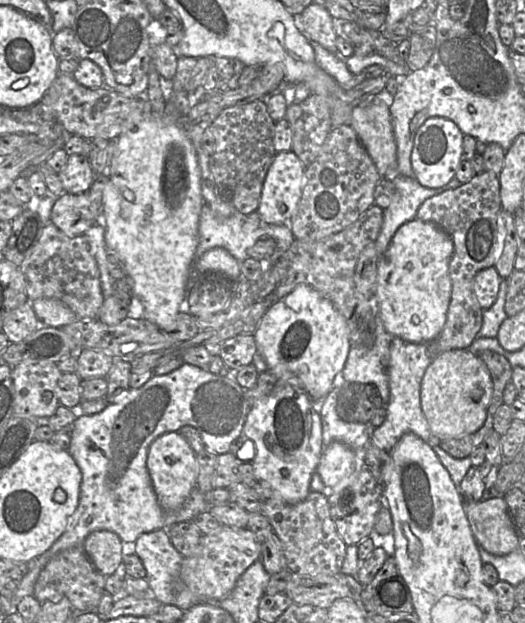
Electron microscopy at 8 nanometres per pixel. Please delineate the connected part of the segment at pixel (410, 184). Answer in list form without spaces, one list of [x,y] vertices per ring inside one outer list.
[[[398,175],[394,184],[397,188],[395,199],[384,210],[382,229],[375,241],[379,256],[385,253],[399,227],[417,218],[418,209],[425,200],[445,191],[445,186],[428,188],[422,186],[415,177],[403,175]]]

